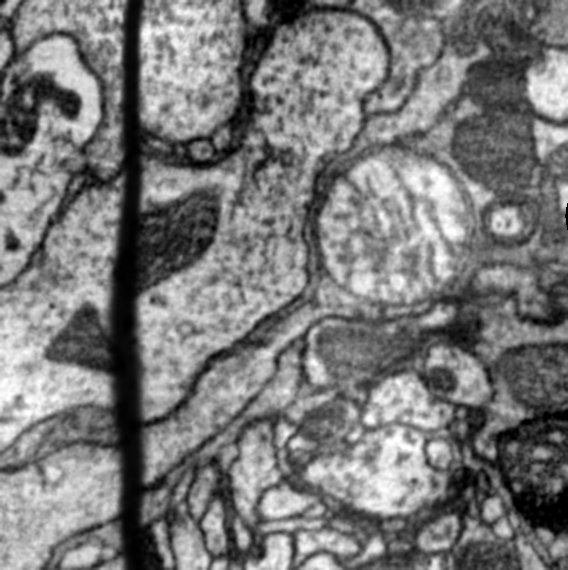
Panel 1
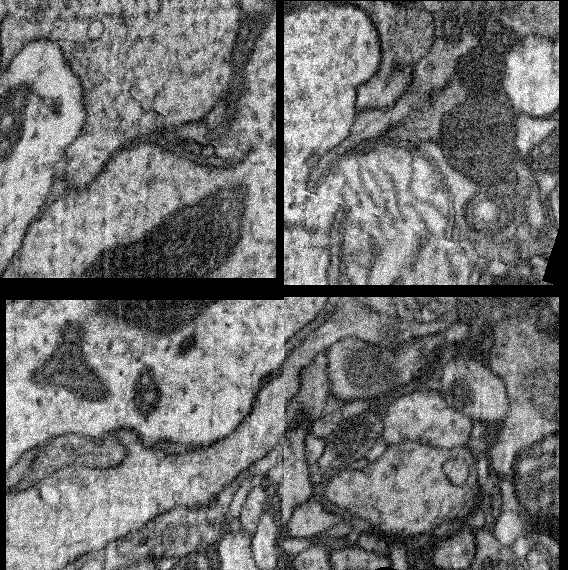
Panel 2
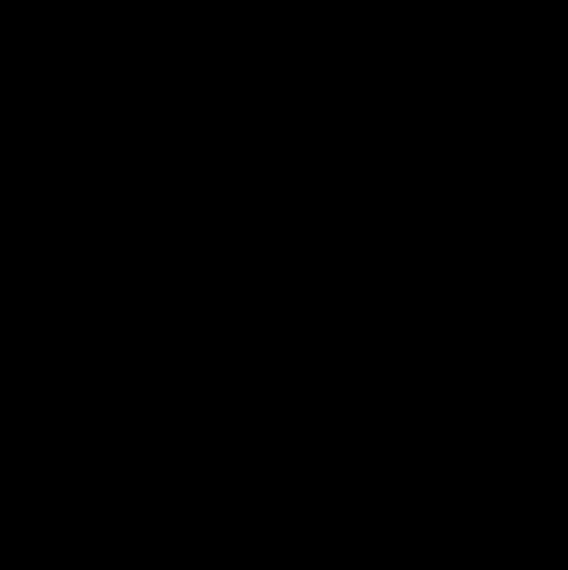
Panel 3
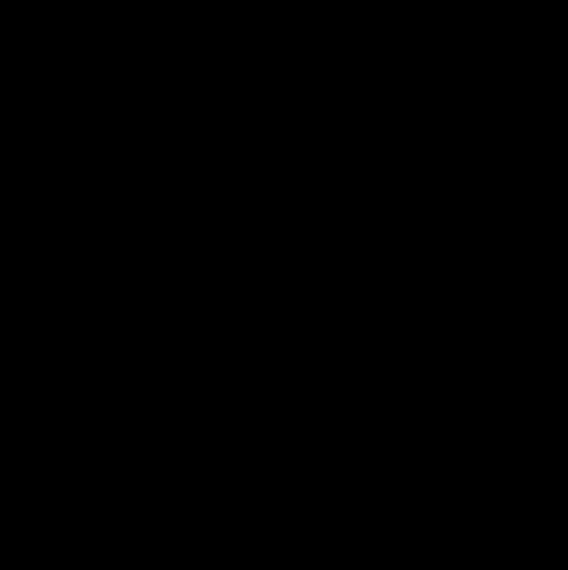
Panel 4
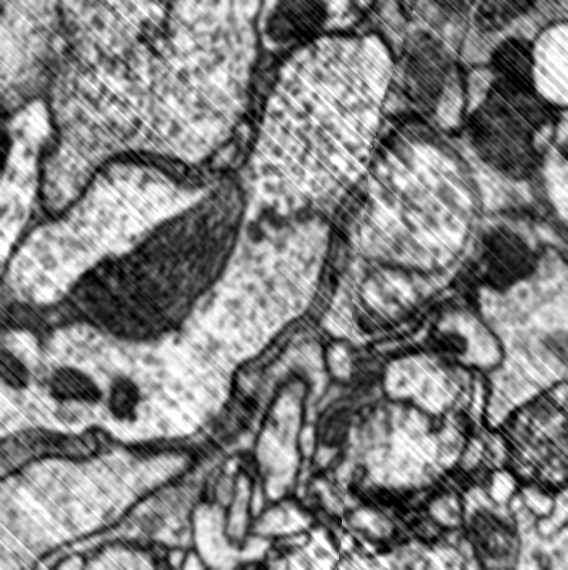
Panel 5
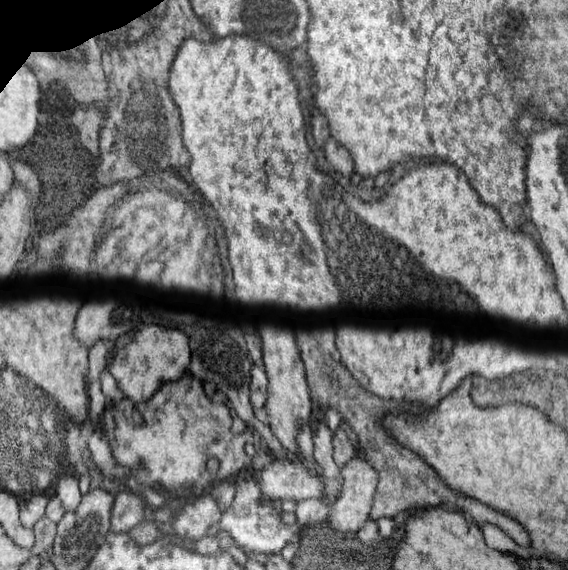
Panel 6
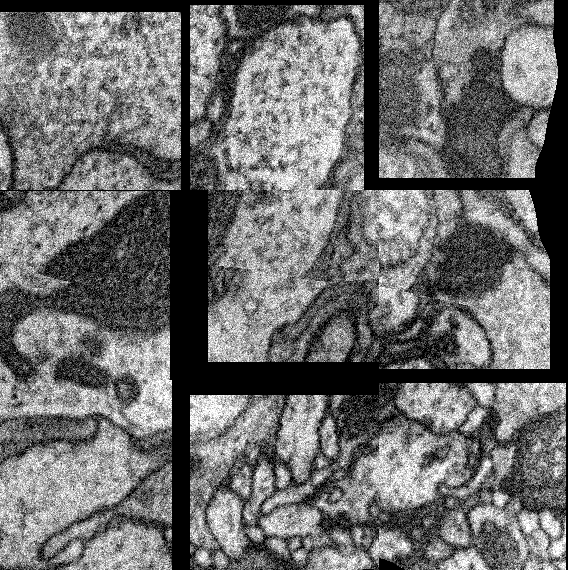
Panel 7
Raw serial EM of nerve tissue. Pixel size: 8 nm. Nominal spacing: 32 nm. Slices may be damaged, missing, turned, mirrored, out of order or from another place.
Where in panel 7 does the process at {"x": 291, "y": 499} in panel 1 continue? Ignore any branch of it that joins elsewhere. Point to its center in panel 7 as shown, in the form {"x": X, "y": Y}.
{"x": 303, "y": 520}

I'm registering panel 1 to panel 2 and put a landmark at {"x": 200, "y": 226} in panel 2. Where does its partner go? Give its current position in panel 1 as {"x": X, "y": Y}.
{"x": 170, "y": 226}

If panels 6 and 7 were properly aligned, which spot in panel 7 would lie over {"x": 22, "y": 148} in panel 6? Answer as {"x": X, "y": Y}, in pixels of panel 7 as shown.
{"x": 516, "y": 106}

